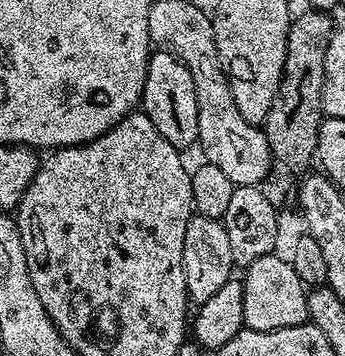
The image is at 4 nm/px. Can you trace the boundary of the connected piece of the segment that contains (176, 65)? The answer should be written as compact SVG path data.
M156 49L148 56L146 81L142 96L142 114L154 121L154 129L178 149L198 140L198 93L194 93L194 77L177 55L167 49Z

